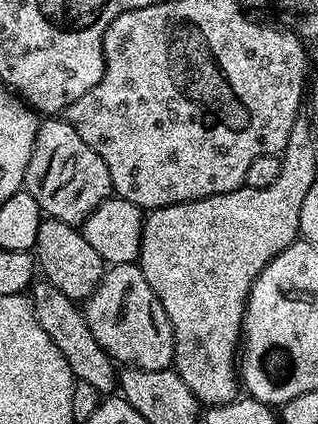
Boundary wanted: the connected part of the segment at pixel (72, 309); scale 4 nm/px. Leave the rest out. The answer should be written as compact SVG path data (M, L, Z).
M45 280L35 281L30 290L31 303L34 306L37 322L44 327L44 332L52 338L68 362L77 381L88 382L90 386L96 386L98 392L106 396L117 389L117 369L115 363L99 345L92 332L88 330L86 317L75 301L60 292Z

